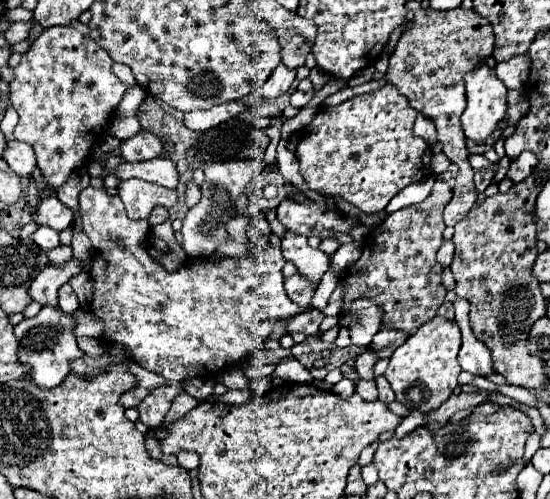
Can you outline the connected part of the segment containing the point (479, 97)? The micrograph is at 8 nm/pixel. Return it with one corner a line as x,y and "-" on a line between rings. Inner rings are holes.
479,64
465,76
467,108
461,116
465,136
483,142
491,136
507,110
507,88
497,78
495,68

